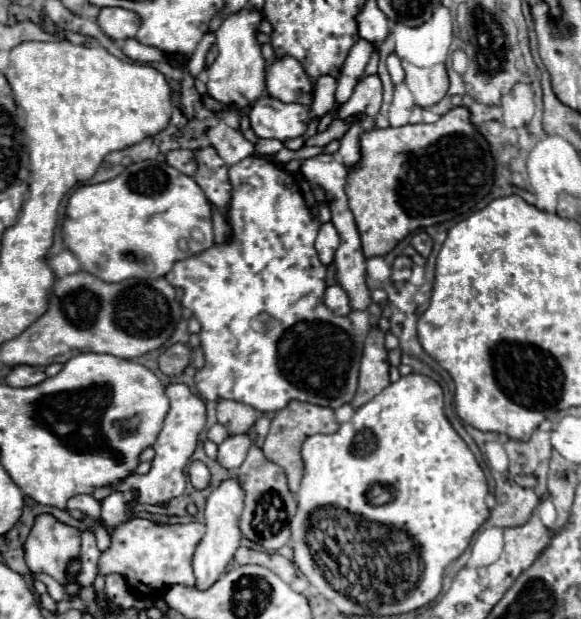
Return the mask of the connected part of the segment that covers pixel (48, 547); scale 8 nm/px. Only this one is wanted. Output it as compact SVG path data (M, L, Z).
M48 513L36 517L34 527L24 541L24 559L32 573L46 573L64 585L68 581L66 563L78 555L80 555L80 531L76 527L60 523L54 515Z

